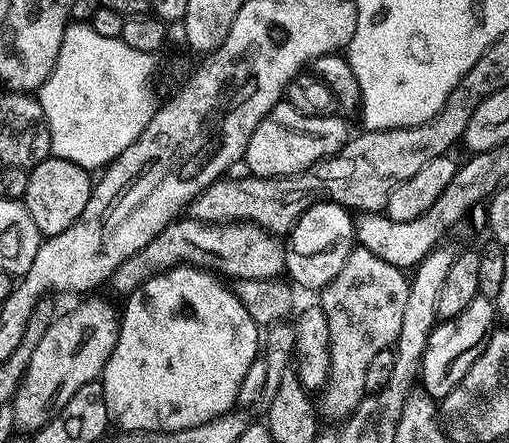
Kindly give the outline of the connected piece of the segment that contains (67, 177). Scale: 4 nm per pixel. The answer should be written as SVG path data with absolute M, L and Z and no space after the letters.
M52 155L42 159L29 172L23 204L42 238L54 237L67 231L67 227L71 227L71 223L83 215L83 207L87 207L87 199L91 199L94 184L90 170Z

